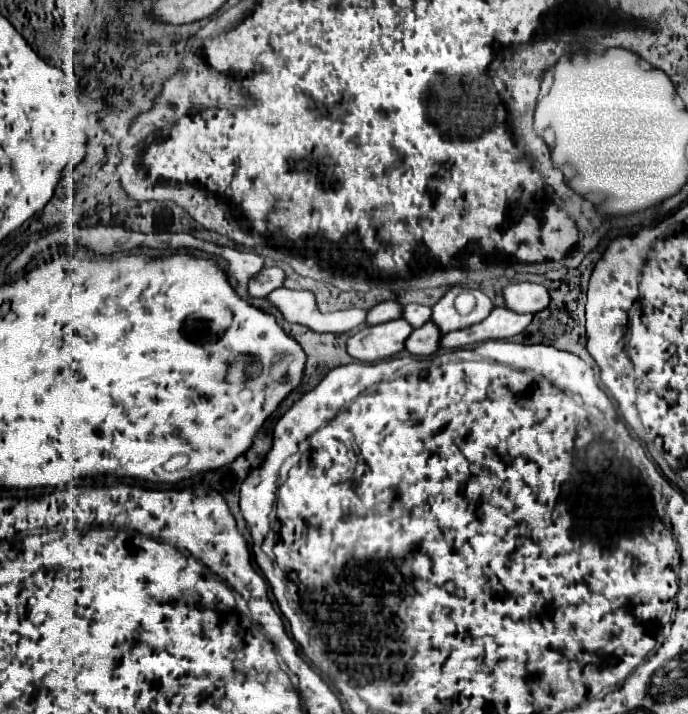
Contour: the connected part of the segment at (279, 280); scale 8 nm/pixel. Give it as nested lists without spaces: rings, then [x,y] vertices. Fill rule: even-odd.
[[[274,266],[274,268],[260,270],[256,274],[256,278],[252,278],[252,282],[248,282],[248,292],[250,292],[250,296],[264,298],[280,286],[284,286],[284,270]]]

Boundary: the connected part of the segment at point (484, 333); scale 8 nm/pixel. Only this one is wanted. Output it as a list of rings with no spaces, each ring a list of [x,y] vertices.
[[[494,308],[484,322],[464,330],[448,332],[442,336],[440,344],[444,348],[464,348],[486,340],[506,340],[520,334],[532,322],[532,318],[532,314],[518,314],[508,308]]]

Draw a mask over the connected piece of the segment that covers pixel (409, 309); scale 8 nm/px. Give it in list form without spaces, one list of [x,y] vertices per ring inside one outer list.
[[[406,304],[404,306],[404,314],[402,318],[408,320],[414,328],[420,328],[424,322],[428,322],[432,316],[432,310],[428,306],[420,306],[420,304]]]

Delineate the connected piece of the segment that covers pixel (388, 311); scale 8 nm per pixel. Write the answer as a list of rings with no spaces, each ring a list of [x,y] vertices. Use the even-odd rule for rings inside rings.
[[[384,300],[368,310],[366,324],[382,324],[400,316],[400,304],[396,300]]]

